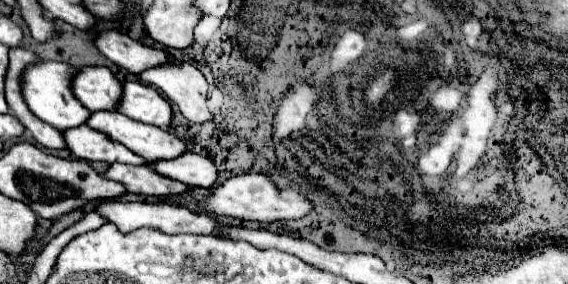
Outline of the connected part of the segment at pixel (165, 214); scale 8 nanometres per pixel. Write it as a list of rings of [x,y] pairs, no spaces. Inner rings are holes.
[[[105,200],[101,202],[101,206],[97,208],[97,212],[101,216],[107,216],[109,222],[113,222],[121,232],[131,232],[131,230],[139,230],[139,228],[159,228],[167,234],[213,234],[213,236],[221,236],[227,230],[225,222],[219,222],[217,218],[213,218],[211,214],[203,214],[203,212],[193,212],[185,206],[173,206],[167,202],[155,202],[155,204],[147,204],[147,202],[115,202],[115,200]]]

